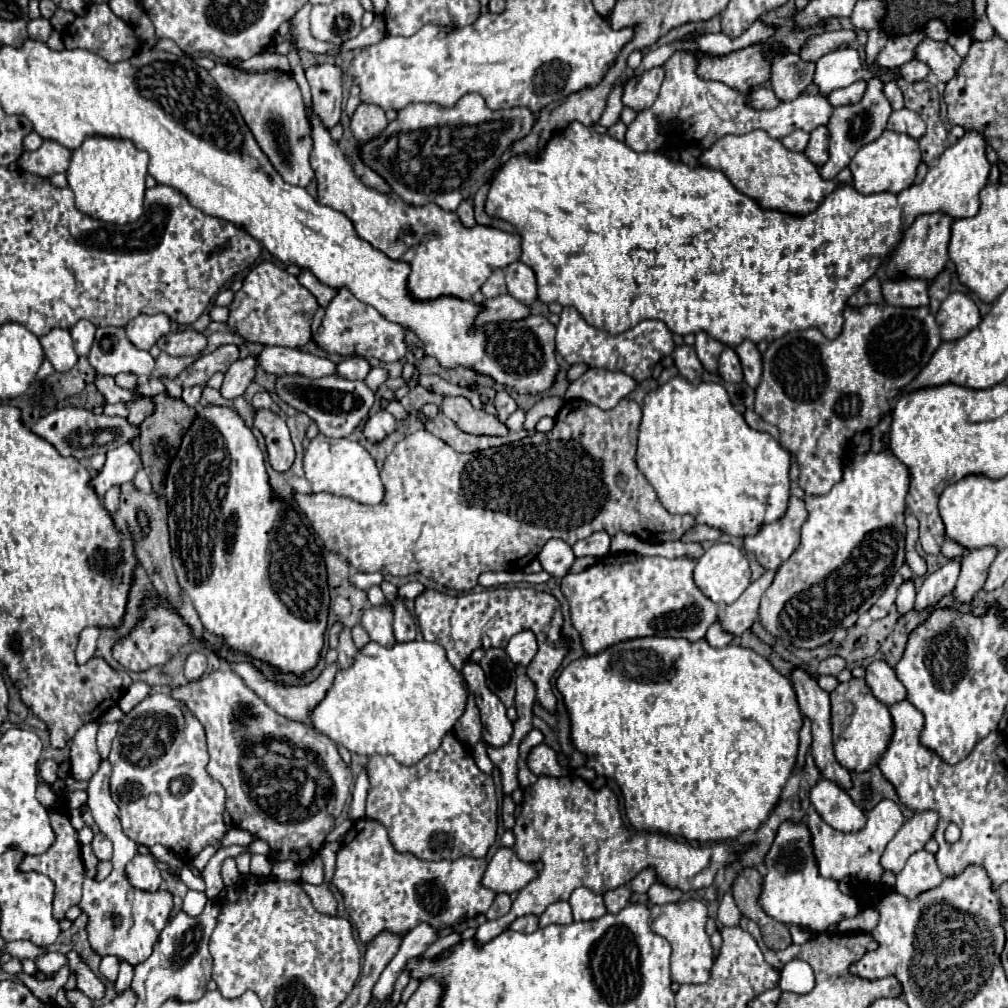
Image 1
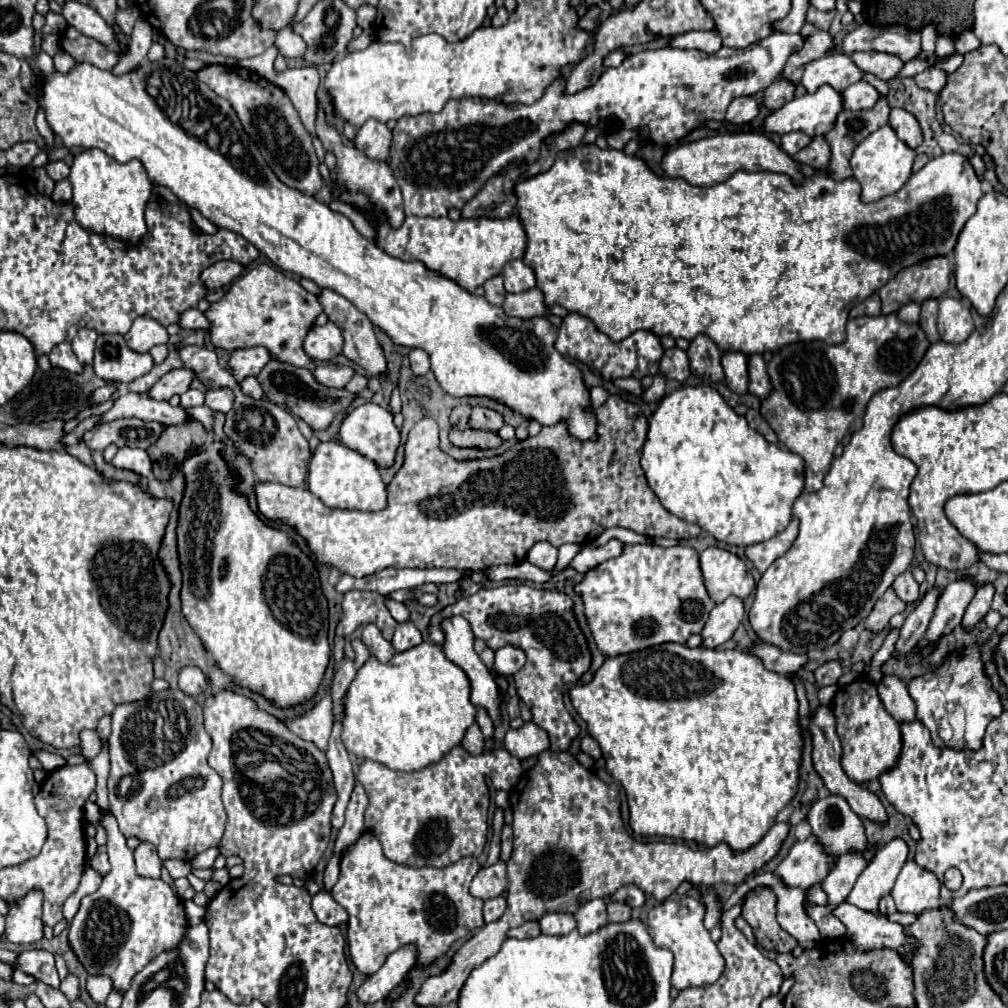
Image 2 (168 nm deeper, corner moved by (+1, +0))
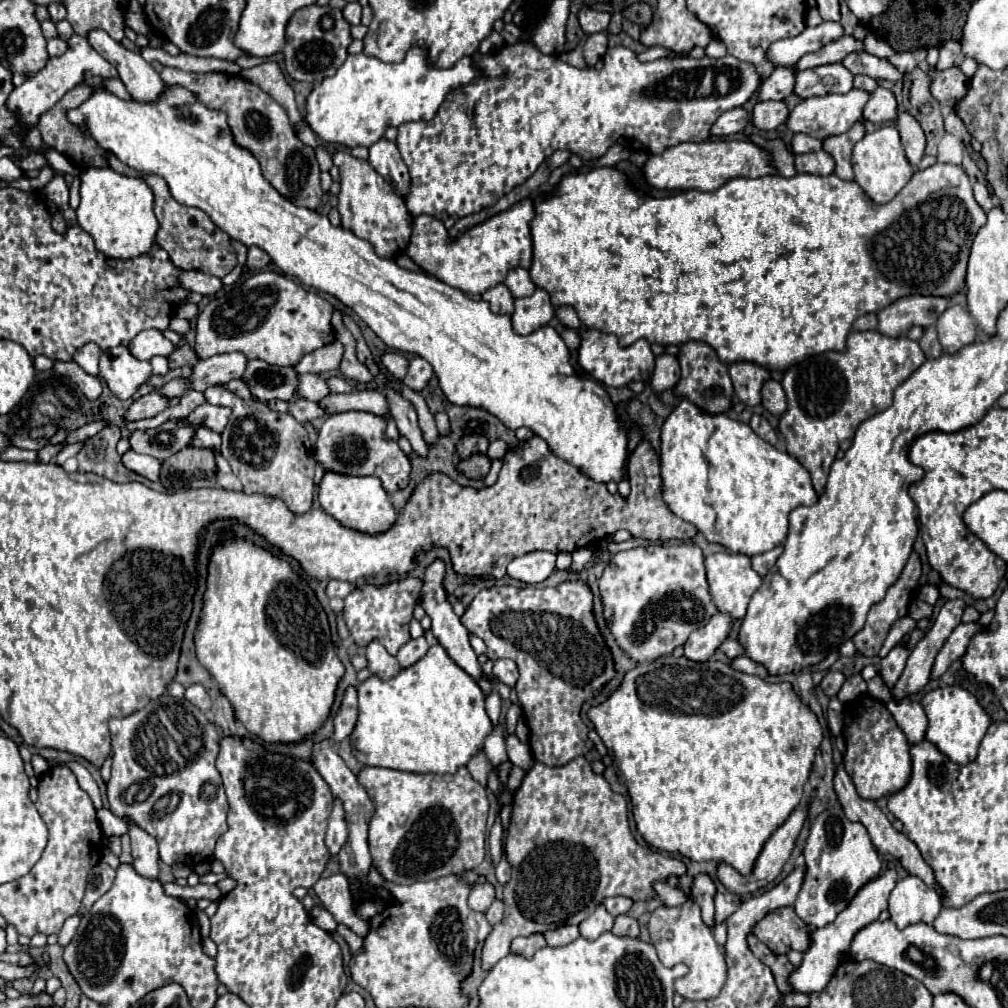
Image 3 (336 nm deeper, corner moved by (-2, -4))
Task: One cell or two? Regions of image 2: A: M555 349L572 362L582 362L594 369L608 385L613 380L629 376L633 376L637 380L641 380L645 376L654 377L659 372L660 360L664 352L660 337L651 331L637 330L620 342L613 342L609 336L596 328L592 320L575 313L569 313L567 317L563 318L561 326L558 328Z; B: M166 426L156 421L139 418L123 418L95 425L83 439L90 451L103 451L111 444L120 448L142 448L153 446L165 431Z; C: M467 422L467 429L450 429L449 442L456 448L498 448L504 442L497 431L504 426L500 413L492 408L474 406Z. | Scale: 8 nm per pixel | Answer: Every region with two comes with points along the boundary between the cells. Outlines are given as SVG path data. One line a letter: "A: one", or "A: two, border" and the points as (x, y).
A: one
B: one
C: two, border (467, 429), (484, 429), (496, 433)

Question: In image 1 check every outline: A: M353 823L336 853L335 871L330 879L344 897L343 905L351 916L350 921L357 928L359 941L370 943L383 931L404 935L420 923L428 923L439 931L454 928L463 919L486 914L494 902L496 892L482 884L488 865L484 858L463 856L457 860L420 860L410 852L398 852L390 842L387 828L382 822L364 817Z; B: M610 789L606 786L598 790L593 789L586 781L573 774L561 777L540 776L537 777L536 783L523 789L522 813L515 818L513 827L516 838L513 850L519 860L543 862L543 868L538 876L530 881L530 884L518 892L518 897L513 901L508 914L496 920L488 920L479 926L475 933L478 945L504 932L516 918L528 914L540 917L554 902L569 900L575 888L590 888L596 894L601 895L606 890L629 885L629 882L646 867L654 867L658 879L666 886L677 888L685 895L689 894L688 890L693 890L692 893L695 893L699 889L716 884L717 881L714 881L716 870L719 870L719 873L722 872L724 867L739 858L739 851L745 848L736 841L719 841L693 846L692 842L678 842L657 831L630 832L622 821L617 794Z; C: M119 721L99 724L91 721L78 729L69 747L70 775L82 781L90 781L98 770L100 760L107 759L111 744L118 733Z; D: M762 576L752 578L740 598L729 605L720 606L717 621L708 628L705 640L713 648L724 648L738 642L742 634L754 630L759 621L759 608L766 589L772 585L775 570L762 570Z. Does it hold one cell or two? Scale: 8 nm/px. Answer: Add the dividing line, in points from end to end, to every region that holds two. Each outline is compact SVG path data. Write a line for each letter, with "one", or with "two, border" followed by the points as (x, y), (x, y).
A: one
B: one
C: two, border (99, 724), (96, 733), (96, 748), (102, 757)
D: two, border (719, 618), (721, 625), (739, 638)

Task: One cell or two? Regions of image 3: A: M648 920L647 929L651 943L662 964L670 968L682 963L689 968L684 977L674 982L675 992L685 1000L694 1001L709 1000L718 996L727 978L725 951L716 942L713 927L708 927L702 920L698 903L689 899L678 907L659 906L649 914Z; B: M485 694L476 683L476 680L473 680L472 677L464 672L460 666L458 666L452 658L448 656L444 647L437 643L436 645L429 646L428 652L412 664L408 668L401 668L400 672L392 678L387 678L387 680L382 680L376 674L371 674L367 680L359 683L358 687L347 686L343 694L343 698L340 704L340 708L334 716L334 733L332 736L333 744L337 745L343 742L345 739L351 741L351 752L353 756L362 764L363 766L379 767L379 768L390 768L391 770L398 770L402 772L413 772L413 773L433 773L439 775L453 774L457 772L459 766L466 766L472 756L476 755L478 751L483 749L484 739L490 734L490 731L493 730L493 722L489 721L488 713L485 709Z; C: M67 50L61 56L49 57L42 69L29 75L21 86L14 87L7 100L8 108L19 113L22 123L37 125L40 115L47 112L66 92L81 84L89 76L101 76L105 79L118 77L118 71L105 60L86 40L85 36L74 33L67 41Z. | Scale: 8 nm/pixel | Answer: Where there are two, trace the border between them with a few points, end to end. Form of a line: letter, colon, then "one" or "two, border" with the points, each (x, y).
A: one
B: two, border (357, 688), (357, 715), (349, 738)
C: one

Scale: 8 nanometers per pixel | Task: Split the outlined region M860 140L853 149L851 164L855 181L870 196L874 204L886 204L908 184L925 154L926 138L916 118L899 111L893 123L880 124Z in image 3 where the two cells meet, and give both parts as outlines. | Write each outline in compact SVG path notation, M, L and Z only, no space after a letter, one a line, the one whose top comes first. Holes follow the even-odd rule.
M899 111L898 117L893 122L899 132L902 146L904 147L906 158L917 168L920 160L925 154L926 138L924 131L916 118L908 115L908 112Z
M893 123L880 124L860 140L853 149L851 164L855 174L855 181L870 196L874 204L886 204L894 199L896 194L908 184L916 170L908 162L902 146L898 129Z

